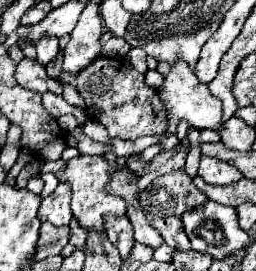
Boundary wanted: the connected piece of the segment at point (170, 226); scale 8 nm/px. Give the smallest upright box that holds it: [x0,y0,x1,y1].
[140,170,210,250]

